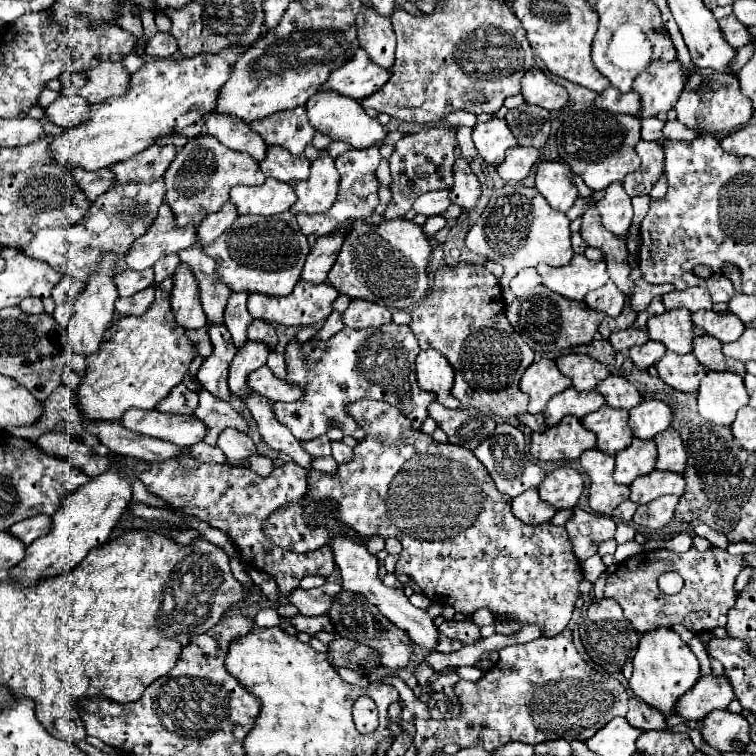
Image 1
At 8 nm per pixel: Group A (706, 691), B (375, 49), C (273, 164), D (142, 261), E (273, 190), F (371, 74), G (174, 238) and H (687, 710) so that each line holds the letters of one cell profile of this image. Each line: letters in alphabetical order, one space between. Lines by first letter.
A H
B
C
D G
E
F

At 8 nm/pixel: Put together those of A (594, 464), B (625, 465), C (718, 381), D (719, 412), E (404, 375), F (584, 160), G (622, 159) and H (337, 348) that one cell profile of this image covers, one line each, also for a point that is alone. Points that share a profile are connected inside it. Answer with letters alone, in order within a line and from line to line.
A
B
C D
E H
F G

